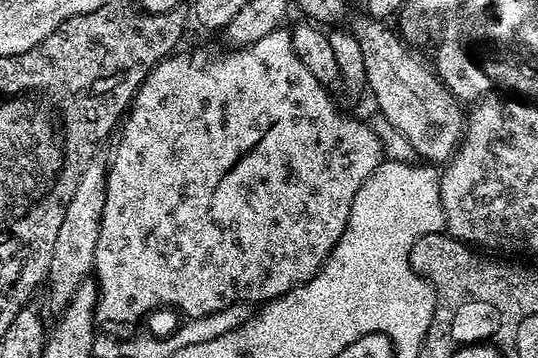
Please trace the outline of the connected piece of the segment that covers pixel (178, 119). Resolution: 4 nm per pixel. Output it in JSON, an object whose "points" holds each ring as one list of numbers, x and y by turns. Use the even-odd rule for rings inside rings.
{"points":[[277,30,250,46,225,53,225,56,212,56,209,60,203,60,200,56,191,60,181,54,167,56,144,79,123,117,118,132,120,141,112,152,112,162,107,165,106,200,102,209,101,228,98,230,94,265,97,321,108,319,112,324,128,324,139,316,139,320,147,317,161,306,175,309,184,318,214,315,234,303,260,306,285,296,291,288,305,284,319,272,338,238,342,238,342,230,346,230,354,194,358,194,358,190,362,190,362,182,374,174,378,163,376,151,379,153,382,148,379,136,371,127,359,124,354,117,336,113,331,98,326,94,325,85,320,84,318,78,306,70,292,49,291,31],[282,102,292,102,294,120,292,128,288,130,288,134,292,134,292,144,284,144,284,124,268,124,270,110]]}

